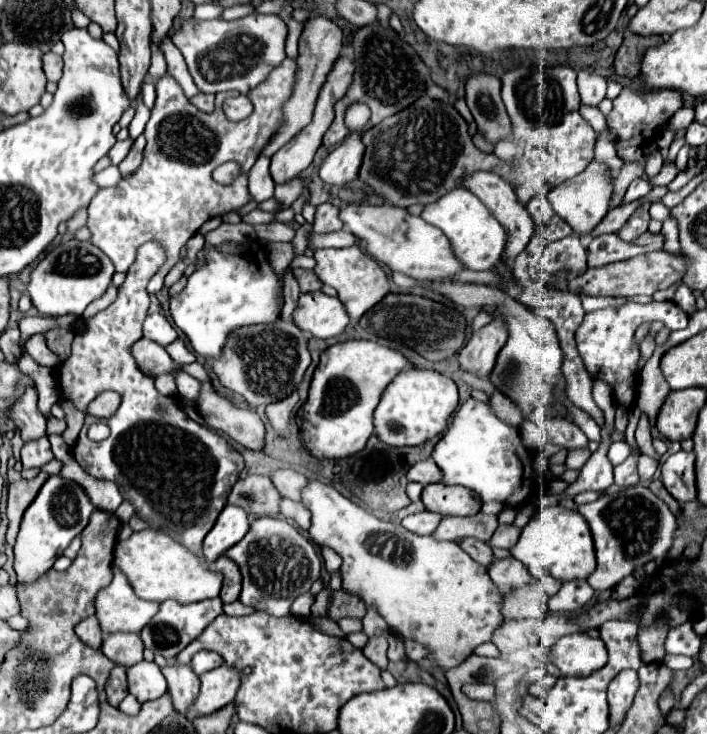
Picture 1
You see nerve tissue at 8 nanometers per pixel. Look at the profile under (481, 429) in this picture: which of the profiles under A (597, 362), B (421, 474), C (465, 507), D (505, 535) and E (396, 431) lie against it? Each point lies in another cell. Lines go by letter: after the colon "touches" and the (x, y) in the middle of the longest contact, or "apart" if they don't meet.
A: apart
B: touches (438, 468)
C: touches (466, 488)
D: apart
E: touches (449, 420)

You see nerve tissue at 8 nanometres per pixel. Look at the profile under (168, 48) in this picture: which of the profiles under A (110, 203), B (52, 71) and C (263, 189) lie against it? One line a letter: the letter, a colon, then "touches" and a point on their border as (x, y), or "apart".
A: touches (178, 84)
B: apart
C: apart

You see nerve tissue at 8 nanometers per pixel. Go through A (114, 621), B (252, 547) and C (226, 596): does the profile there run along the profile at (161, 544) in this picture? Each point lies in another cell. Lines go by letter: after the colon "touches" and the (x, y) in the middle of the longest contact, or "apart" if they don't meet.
A: touches (132, 586)
B: apart
C: touches (218, 572)

